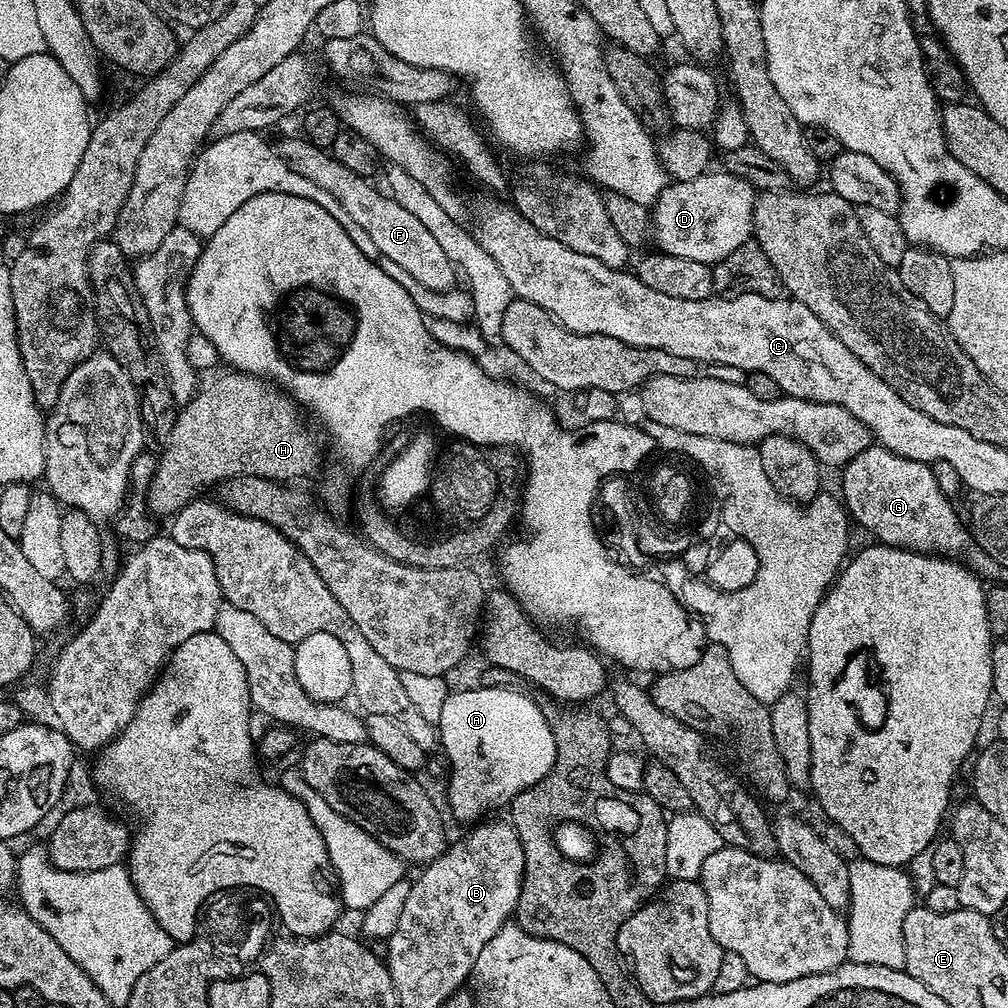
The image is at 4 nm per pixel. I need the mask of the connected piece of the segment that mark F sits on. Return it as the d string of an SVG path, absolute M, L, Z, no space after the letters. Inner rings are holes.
M292 136L282 139L275 145L276 151L283 161L286 161L296 174L302 175L322 190L338 198L346 214L366 231L373 239L374 246L384 260L390 260L406 270L419 284L435 292L451 291L455 287L458 274L442 246L435 241L430 230L419 221L410 210L403 209L398 202L387 193L373 188L372 182L365 176L357 175L354 170L347 169L342 163L331 156L327 149L314 146L303 136Z

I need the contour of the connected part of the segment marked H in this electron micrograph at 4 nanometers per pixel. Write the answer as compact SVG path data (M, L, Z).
M228 370L225 373L225 376L218 377L213 384L208 384L205 388L203 385L197 391L196 395L177 411L176 420L172 424L170 434L163 437L164 453L159 453L156 461L156 473L152 476L152 488L148 491L148 511L153 517L171 517L173 514L179 512L180 509L185 508L191 500L197 499L203 493L200 492L203 488L214 487L213 489L215 489L217 486L233 480L236 476L257 476L258 478L279 480L281 482L300 482L303 476L312 476L319 470L320 440L312 433L311 426L304 421L305 413L302 411L301 405L297 404L279 384L273 384L271 380L265 380L262 376L251 376L248 372L238 372L235 370Z

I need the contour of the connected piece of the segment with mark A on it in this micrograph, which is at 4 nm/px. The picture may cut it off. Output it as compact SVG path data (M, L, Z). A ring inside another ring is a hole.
M479 686L464 688L461 692L449 691L442 706L442 718L438 722L440 748L448 757L452 771L446 782L448 804L455 818L474 824L486 814L502 805L504 807L518 793L536 785L550 774L556 761L556 743L552 727L544 717L544 708L536 705L528 696L515 692L512 686L486 689Z

